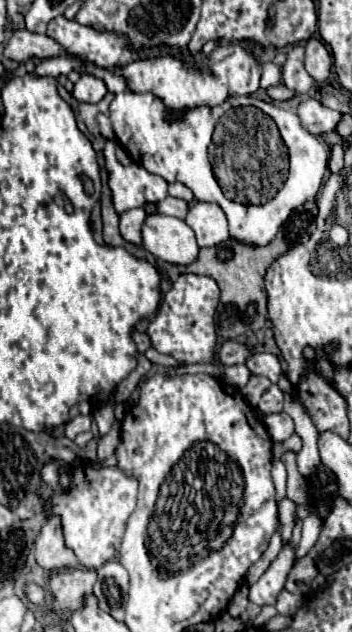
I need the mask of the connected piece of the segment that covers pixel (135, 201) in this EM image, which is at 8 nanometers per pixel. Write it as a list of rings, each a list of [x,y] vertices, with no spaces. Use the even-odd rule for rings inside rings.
[[[106,141],[103,154],[108,171],[108,187],[112,191],[112,205],[118,215],[144,207],[146,203],[158,203],[168,195],[168,183],[162,177],[144,171],[144,167],[138,163],[128,167],[120,165],[114,155],[112,141]]]

